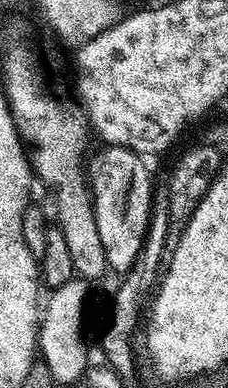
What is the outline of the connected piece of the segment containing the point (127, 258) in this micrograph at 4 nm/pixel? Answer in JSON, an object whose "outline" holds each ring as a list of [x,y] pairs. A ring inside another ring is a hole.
{"outline":[[[106,145],[101,149],[103,151],[88,163],[88,186],[94,201],[96,229],[100,229],[100,241],[104,241],[107,268],[111,272],[125,273],[137,261],[150,225],[150,171],[146,168],[147,160],[129,147]]]}

